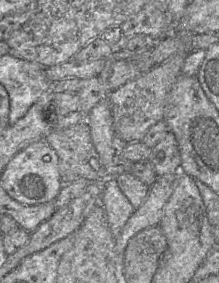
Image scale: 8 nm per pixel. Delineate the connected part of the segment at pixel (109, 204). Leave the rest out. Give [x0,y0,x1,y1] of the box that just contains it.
[99,178,136,240]

